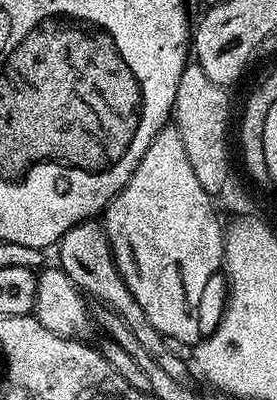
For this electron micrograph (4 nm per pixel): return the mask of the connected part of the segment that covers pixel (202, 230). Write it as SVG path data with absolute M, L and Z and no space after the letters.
M167 124L158 131L129 182L104 210L104 229L110 239L110 252L128 292L160 335L184 340L184 344L191 347L200 338L198 309L202 306L202 297L214 273L224 266L224 226L218 223L210 202L213 202L211 195L200 188L200 180L196 180L196 172L192 172L192 164L188 164L188 152L184 152L178 127Z

